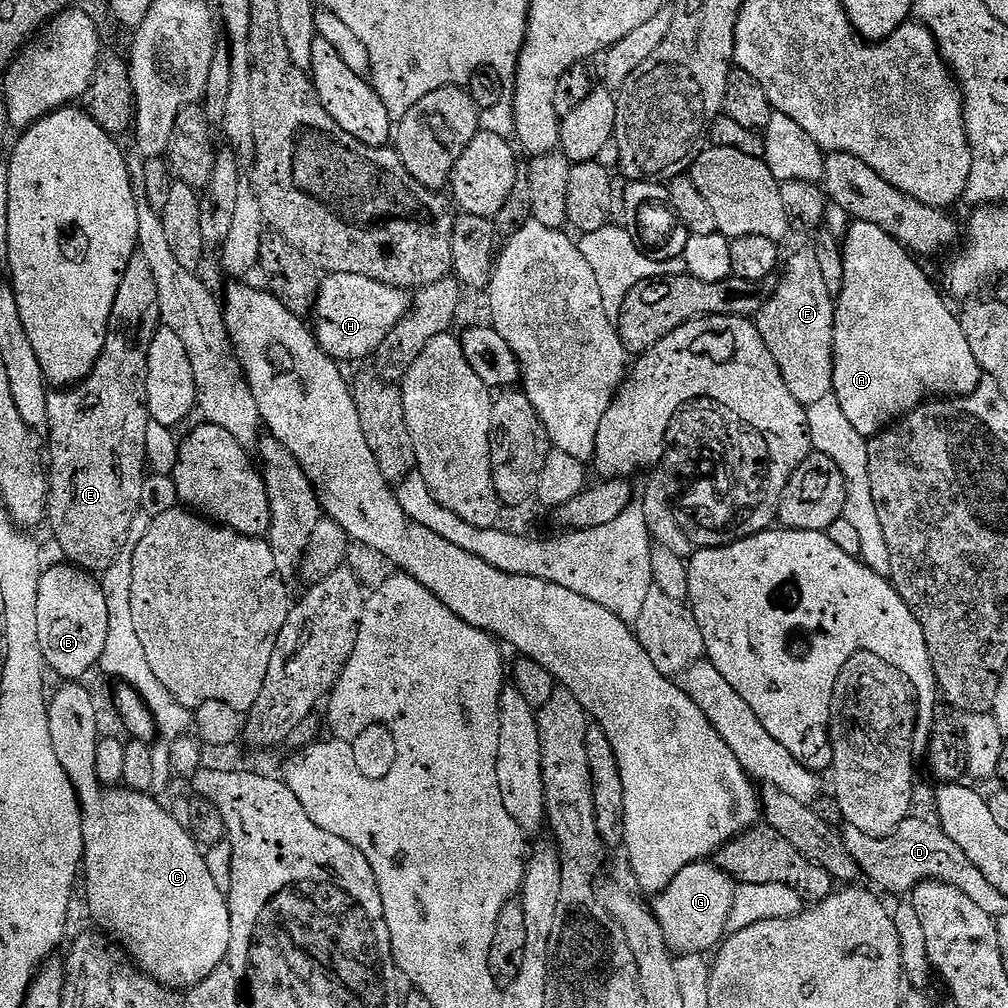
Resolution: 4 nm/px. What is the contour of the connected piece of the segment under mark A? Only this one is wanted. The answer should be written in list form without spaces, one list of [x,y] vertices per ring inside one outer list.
[[[852,220],[849,223],[848,231],[842,240],[842,247],[844,249],[846,278],[842,294],[835,301],[836,329],[834,330],[834,350],[832,351],[832,391],[838,398],[850,426],[854,426],[854,430],[858,430],[858,434],[862,434],[865,438],[871,438],[933,398],[955,398],[969,396],[971,392],[975,392],[981,382],[982,373],[979,362],[970,351],[970,342],[966,342],[966,334],[962,334],[960,317],[955,311],[952,313],[948,309],[949,301],[942,295],[941,289],[937,285],[936,289],[928,281],[927,274],[916,265],[918,263],[917,257],[909,252],[904,245],[899,244],[893,236],[886,234],[886,230],[878,230],[878,226],[861,220]]]

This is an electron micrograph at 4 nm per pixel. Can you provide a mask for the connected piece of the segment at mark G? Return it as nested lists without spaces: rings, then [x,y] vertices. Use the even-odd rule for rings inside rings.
[[[712,862],[691,864],[674,877],[670,886],[655,897],[654,903],[656,921],[673,953],[680,956],[708,954],[725,939],[737,887],[736,881]]]

